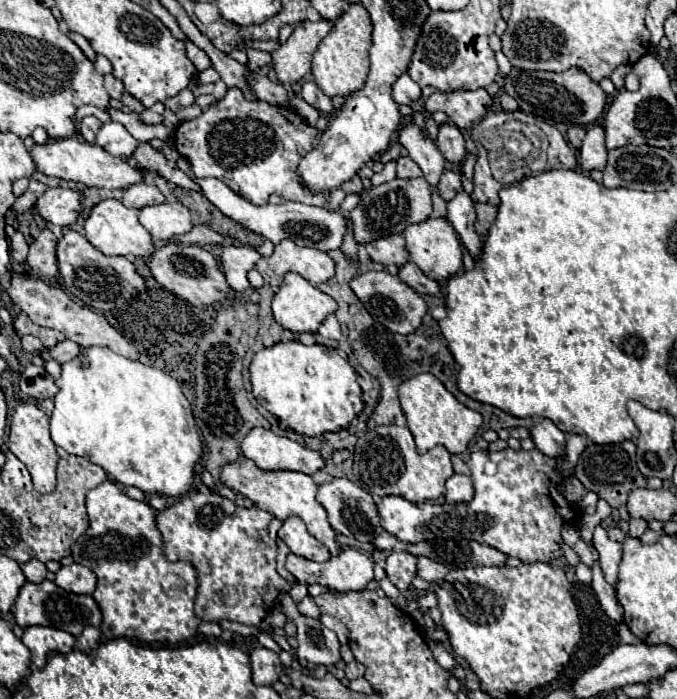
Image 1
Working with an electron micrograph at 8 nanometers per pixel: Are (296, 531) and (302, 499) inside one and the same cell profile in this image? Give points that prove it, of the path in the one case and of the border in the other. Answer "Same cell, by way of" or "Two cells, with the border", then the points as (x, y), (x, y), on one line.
Two cells, with the border (283, 521), (286, 518), (290, 518), (290, 516), (301, 518), (308, 532), (316, 540), (324, 544), (332, 556)

